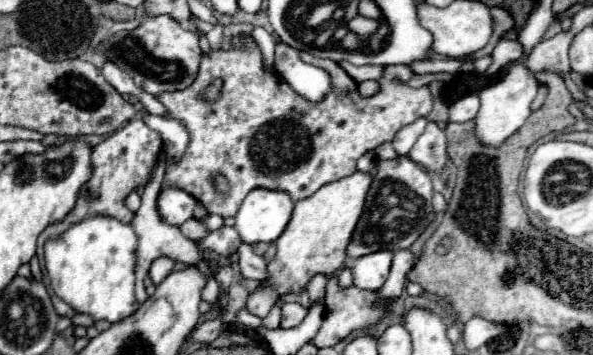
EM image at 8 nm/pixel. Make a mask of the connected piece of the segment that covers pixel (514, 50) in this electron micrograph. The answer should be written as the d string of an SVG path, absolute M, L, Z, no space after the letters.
M503 39L495 51L493 51L493 65L486 71L486 76L491 77L499 72L499 69L513 61L513 59L519 59L523 55L523 45L519 41L509 41L509 39Z

